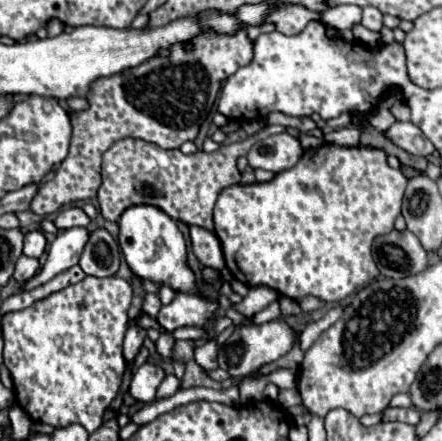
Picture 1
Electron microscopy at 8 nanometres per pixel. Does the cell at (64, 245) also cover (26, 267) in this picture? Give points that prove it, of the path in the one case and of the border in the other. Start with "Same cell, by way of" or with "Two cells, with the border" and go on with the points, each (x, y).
Two cells, with the border (24, 283), (26, 281), (29, 281), (33, 276), (36, 276), (40, 272), (40, 269), (42, 269), (42, 267)

